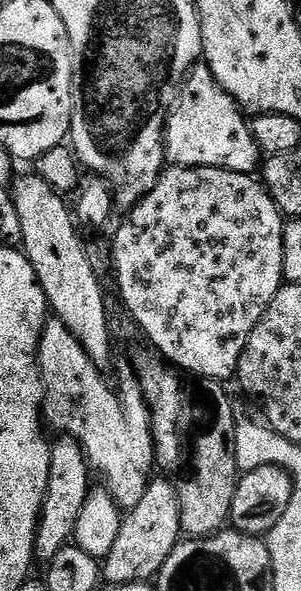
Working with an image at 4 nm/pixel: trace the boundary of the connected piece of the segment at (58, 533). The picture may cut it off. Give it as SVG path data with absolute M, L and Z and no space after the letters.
M63 443L67 444L51 444L49 484L45 490L43 508L39 512L39 528L35 531L35 560L39 562L49 562L61 549L68 547L69 541L75 535L77 518L87 501L87 457L83 455L83 448L79 444Z

